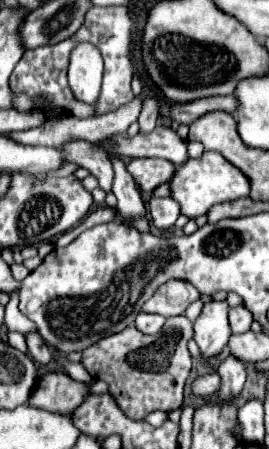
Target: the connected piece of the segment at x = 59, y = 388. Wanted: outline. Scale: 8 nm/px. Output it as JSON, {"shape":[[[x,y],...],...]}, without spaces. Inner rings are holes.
{"shape":[[[50,372],[38,380],[36,392],[28,402],[50,412],[72,414],[88,394],[90,390],[84,382],[72,380],[66,372]]]}

